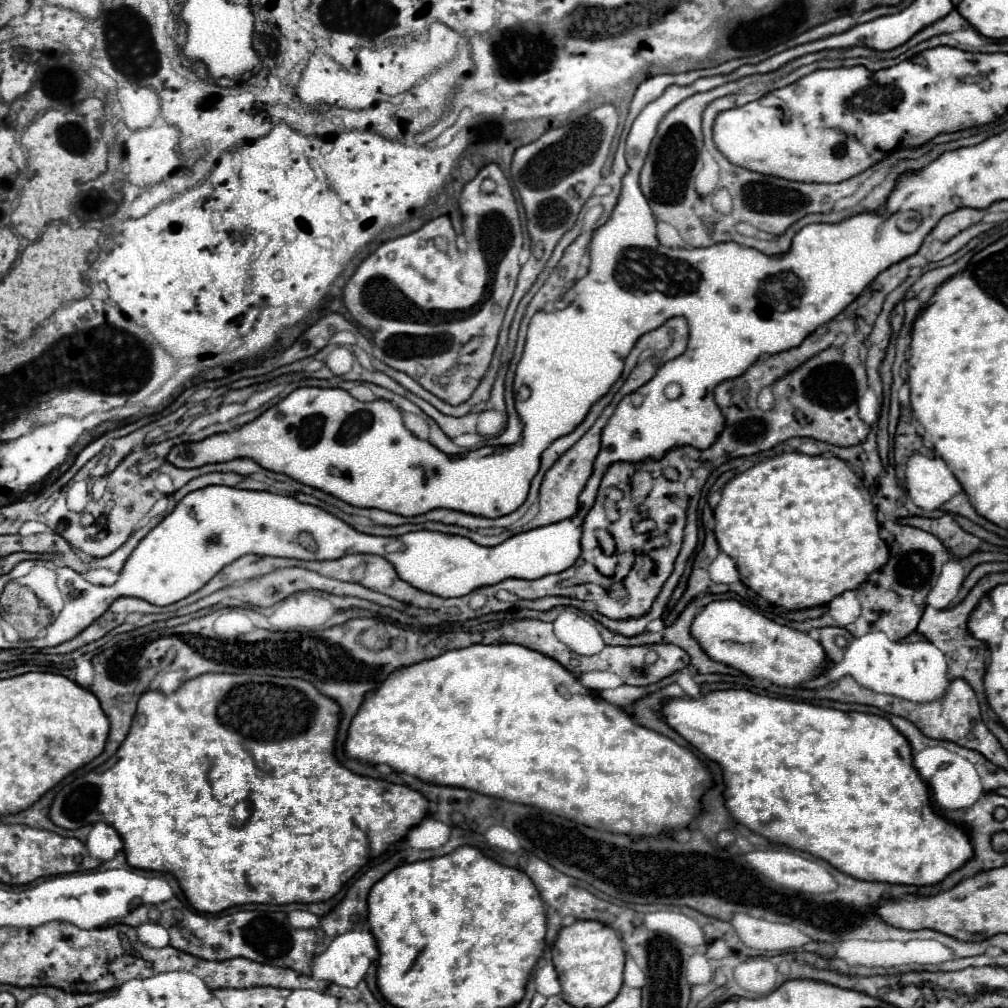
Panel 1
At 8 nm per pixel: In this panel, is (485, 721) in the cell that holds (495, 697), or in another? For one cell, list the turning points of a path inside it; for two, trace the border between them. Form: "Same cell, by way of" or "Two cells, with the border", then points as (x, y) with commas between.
Same cell, by way of (489, 709)

